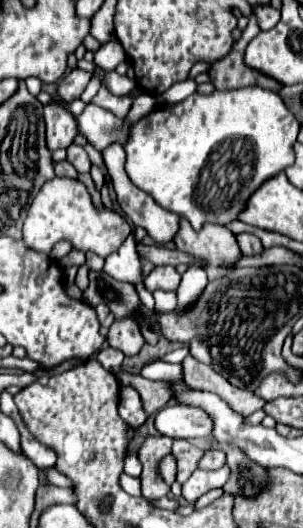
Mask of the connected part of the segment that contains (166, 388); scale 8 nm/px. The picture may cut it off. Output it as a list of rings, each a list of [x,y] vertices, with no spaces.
[[[117,372],[119,384],[121,386],[133,386],[143,402],[143,408],[147,416],[159,412],[171,398],[173,398],[173,386],[169,382],[155,382],[155,380],[147,380],[141,374],[135,372]]]

